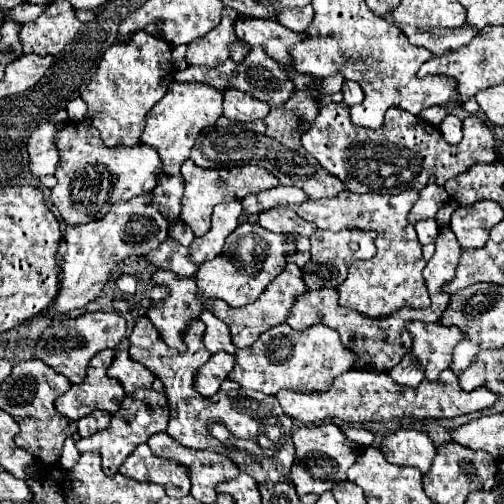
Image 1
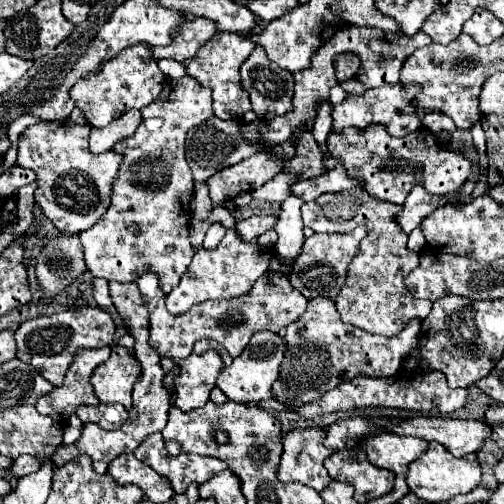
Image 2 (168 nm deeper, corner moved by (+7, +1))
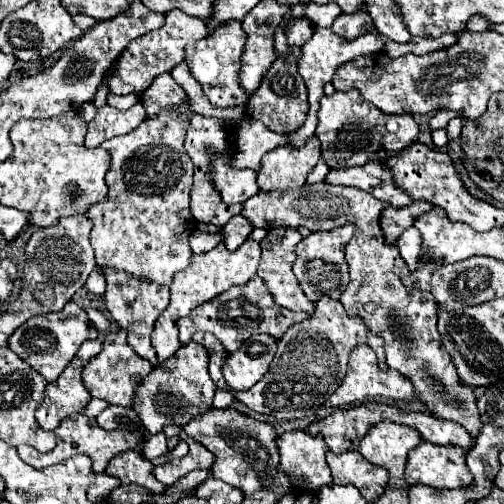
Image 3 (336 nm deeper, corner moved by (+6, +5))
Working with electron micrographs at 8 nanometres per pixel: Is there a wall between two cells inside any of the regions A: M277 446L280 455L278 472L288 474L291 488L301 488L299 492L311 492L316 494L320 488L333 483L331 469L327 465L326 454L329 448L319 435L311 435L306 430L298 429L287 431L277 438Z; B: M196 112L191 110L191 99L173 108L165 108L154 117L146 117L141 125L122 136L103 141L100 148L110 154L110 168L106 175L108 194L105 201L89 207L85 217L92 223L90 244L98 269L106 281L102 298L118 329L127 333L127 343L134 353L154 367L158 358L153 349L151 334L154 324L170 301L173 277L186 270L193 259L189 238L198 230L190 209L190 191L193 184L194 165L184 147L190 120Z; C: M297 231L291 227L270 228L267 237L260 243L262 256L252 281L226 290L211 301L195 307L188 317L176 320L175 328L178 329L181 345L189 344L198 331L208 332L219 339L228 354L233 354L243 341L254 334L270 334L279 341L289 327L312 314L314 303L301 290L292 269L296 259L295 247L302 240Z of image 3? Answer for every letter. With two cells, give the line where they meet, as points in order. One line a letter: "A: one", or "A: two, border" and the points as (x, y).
A: one
B: two, border (101, 270), (112, 268), (127, 272), (139, 280), (153, 281), (158, 285), (169, 287)
C: two, border (256, 275), (264, 281), (268, 291), (280, 305), (289, 309), (301, 310), (307, 315)

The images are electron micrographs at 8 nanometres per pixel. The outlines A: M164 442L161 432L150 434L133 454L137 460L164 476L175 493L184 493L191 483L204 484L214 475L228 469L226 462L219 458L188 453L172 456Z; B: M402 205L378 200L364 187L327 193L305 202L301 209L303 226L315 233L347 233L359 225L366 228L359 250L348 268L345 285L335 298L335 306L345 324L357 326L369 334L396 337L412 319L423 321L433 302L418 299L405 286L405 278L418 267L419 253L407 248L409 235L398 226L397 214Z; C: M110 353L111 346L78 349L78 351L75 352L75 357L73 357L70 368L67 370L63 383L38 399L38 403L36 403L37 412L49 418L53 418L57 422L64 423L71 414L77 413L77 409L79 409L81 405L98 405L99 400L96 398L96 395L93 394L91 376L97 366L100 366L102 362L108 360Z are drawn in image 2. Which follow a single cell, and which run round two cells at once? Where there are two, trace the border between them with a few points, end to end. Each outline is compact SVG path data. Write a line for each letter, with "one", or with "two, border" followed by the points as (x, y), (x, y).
A: one
B: one
C: one

